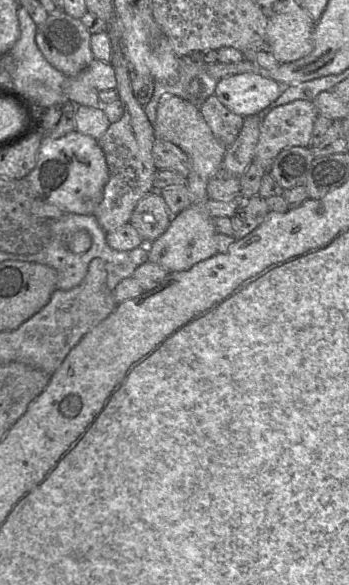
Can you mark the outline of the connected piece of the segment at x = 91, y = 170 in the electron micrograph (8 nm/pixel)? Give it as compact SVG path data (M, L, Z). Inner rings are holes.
M74 130L56 139L44 135L36 165L24 178L35 195L65 213L94 215L103 199L109 172L98 140Z

